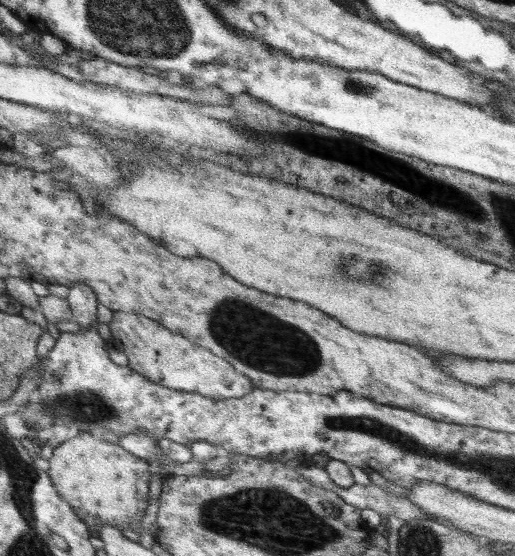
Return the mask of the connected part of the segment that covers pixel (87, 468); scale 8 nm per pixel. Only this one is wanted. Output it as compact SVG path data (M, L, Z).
M81 430L70 435L69 439L53 449L53 456L49 458L49 473L58 489L59 497L74 508L81 521L90 529L98 533L102 524L109 524L121 531L129 530L140 534L142 519L149 501L149 485L154 466L145 459L127 452L121 446L105 441L100 435Z

